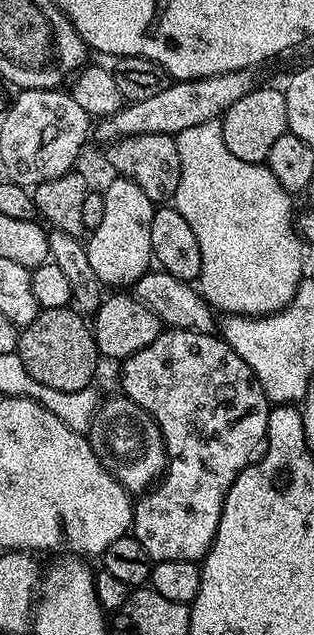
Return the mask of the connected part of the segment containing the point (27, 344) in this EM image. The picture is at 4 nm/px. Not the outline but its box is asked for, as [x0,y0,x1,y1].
[18,307,101,390]

